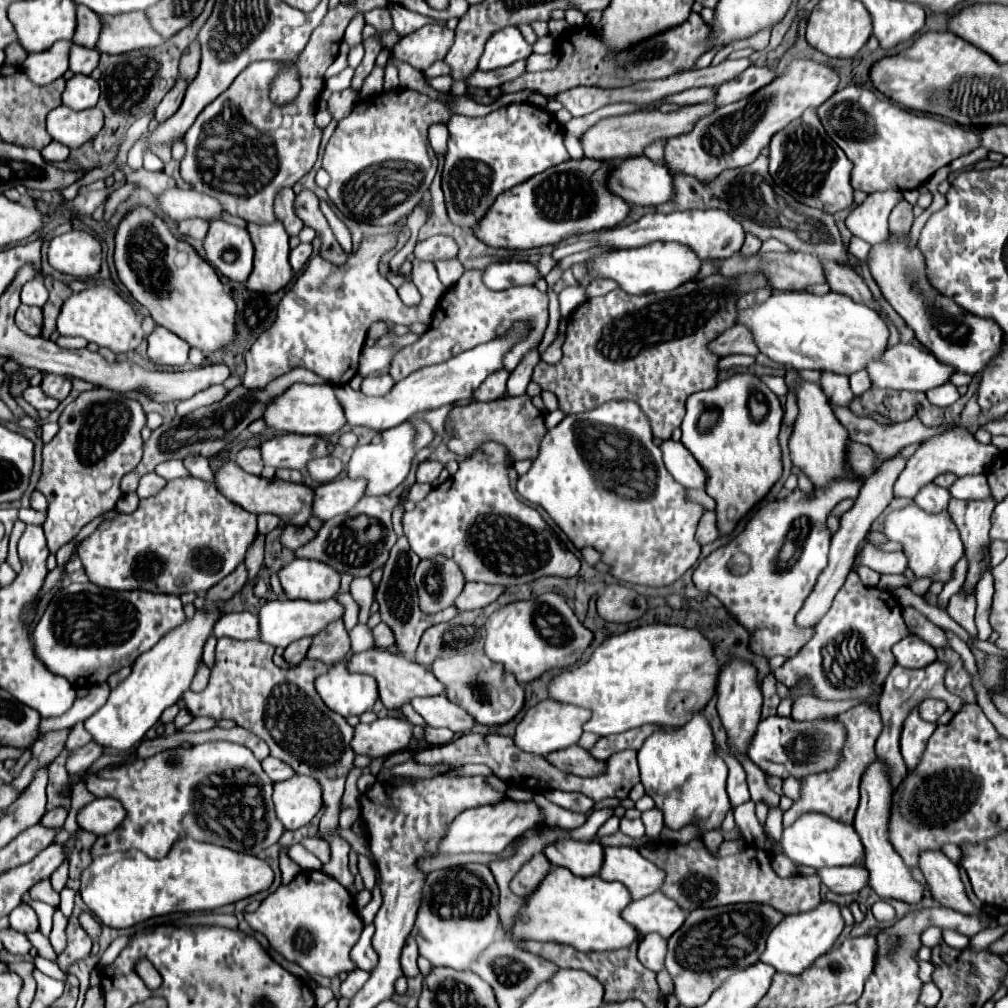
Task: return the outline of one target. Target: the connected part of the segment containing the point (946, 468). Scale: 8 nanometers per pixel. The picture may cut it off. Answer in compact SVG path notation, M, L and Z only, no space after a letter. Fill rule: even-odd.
M952 422L950 432L942 432L942 436L934 436L934 440L926 440L926 444L920 444L920 448L906 462L906 468L900 472L900 476L894 484L894 494L904 496L904 498L914 498L920 492L920 488L924 488L936 476L946 474L946 472L952 472L956 476L984 474L990 470L990 466L994 464L998 454L1000 454L998 448L980 444L974 438L974 434L970 430L966 430L960 422Z

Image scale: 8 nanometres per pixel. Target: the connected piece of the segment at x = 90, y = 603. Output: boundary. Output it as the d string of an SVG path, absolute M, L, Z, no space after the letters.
M92 582L86 584L70 584L60 588L52 602L48 604L46 612L42 614L40 622L32 632L36 656L58 676L64 676L72 686L88 688L90 684L102 684L108 680L110 674L118 672L124 666L132 666L134 660L150 650L168 630L176 628L184 622L184 610L180 596L174 594L154 594L154 592L138 592L138 590L106 590Z

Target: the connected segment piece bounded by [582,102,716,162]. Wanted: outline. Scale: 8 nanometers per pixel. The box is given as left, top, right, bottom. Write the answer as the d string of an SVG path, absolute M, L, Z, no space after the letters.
M694 104L694 106L682 106L676 112L662 114L658 110L650 112L634 112L626 116L614 116L614 118L604 118L596 126L592 126L584 136L582 136L582 146L588 158L592 160L624 160L630 156L640 156L644 148L656 140L668 140L680 134L690 132L690 128L702 120L702 116L710 116L714 112L714 104Z

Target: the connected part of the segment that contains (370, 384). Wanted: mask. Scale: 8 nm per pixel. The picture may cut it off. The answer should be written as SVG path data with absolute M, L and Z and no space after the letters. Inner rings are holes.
M380 374L380 376L366 376L362 382L362 392L366 396L384 396L390 392L394 386L394 380L390 374Z

